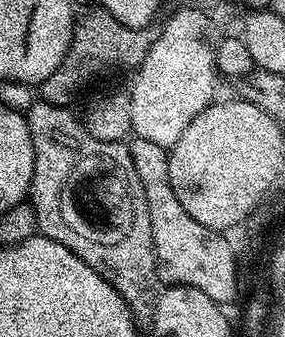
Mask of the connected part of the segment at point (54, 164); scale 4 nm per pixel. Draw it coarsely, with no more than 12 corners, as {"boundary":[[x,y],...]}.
{"boundary":[[25,112],[38,230],[131,312],[158,301],[147,195],[125,142]]}

